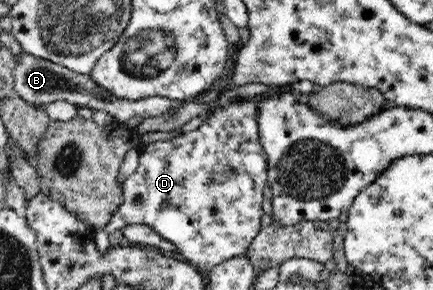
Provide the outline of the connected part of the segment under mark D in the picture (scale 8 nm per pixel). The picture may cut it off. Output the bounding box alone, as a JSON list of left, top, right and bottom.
[104,97,268,274]

